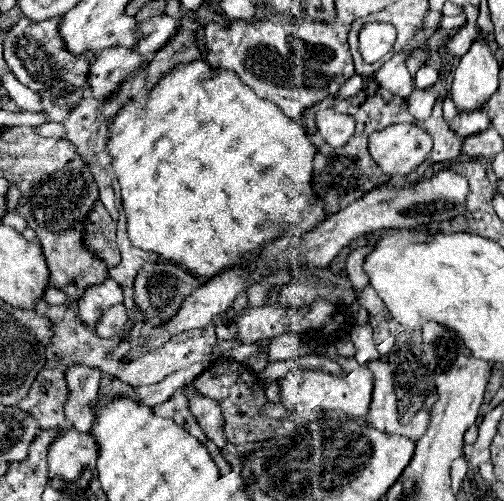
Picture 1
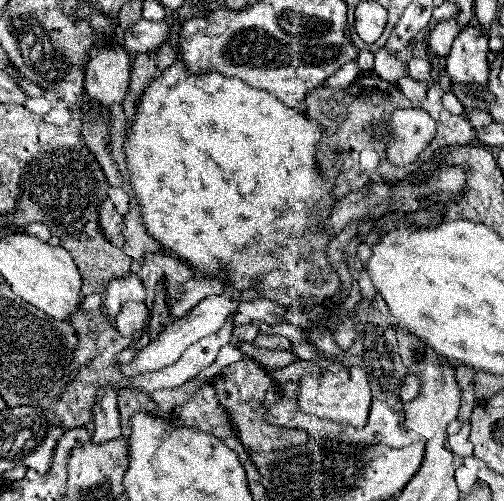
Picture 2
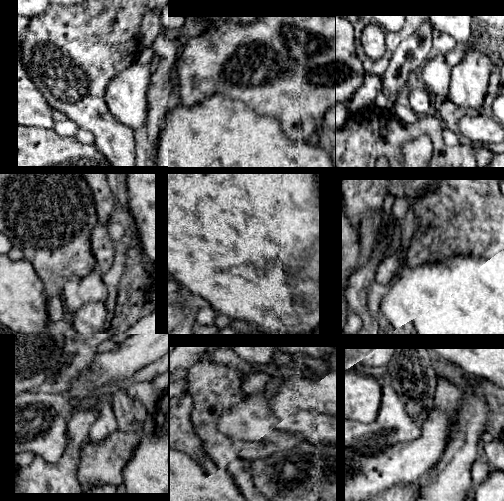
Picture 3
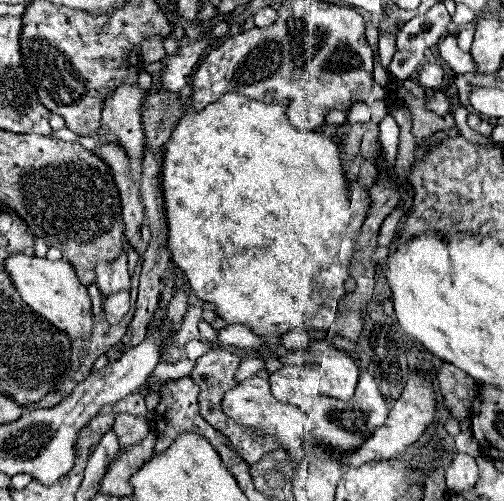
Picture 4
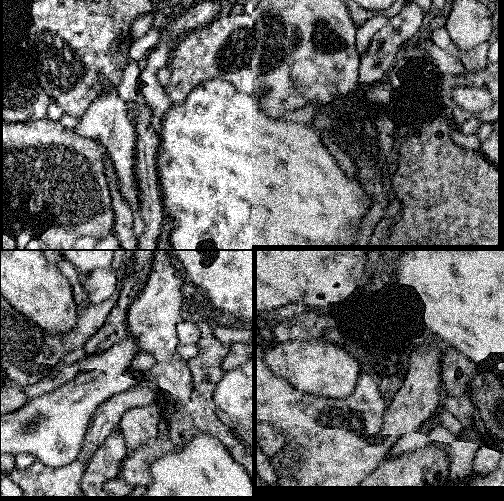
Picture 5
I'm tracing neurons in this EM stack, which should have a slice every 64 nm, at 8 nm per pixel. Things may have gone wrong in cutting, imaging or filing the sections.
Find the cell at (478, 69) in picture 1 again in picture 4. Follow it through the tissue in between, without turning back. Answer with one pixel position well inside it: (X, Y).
(494, 37)

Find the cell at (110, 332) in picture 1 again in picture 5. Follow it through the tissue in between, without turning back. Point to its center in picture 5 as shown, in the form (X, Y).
(99, 285)

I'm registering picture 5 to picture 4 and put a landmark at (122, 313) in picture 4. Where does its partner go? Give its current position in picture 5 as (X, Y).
(108, 298)

